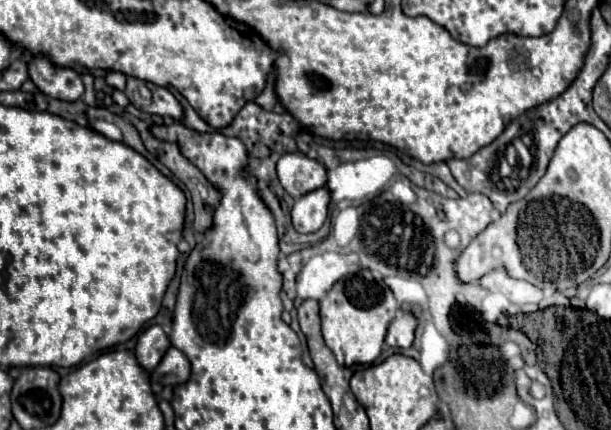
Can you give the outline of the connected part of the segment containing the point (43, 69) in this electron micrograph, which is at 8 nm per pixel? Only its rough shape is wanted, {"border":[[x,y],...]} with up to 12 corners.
{"border":[[45,56],[29,62],[35,86],[57,100],[75,102],[83,82],[71,68]]}

